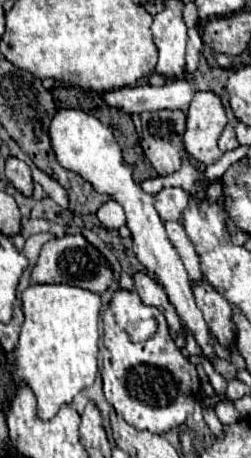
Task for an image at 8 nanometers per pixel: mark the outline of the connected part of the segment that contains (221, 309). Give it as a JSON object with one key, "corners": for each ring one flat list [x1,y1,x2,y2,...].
{"corners":[[206,278,192,284,192,292,198,308,206,318,206,324,210,326,210,332,216,336,220,344,232,346,234,324,232,324,232,308,226,302,226,298,222,298,222,294,218,294,214,286,206,282]]}

